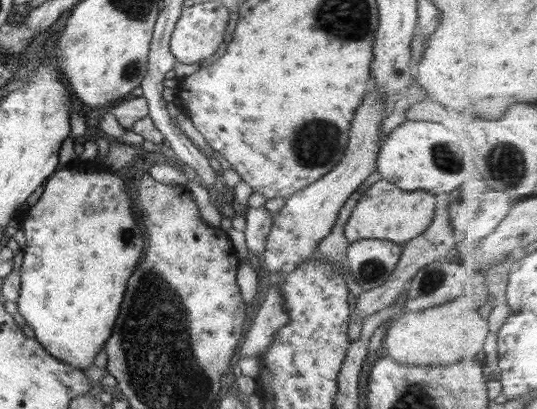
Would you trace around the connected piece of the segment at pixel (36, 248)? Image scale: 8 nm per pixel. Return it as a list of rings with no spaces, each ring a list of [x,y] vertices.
[[[68,167],[67,169],[55,171],[46,180],[43,190],[37,203],[27,212],[27,218],[21,222],[27,242],[17,262],[17,271],[20,273],[20,295],[17,301],[18,312],[34,330],[35,340],[45,348],[46,352],[49,352],[57,360],[84,371],[93,365],[94,359],[105,346],[105,340],[111,336],[111,330],[115,326],[115,320],[117,320],[117,314],[119,314],[119,308],[121,308],[121,302],[123,302],[123,296],[125,296],[127,280],[135,272],[135,268],[139,264],[139,258],[141,258],[141,252],[143,252],[143,230],[139,228],[139,224],[135,222],[135,216],[133,216],[135,208],[129,195],[130,188],[125,184],[125,180],[116,173],[105,171],[90,172],[89,170],[81,172],[75,168]]]

